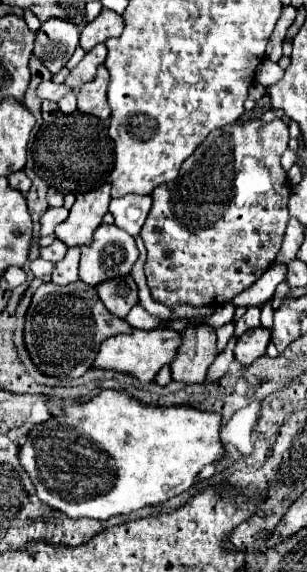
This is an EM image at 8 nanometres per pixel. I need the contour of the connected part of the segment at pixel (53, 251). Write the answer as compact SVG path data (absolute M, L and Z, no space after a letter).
M57 239L53 245L41 249L41 257L43 257L43 259L49 259L49 261L53 261L53 263L61 261L61 259L65 257L65 253L67 253L67 245L65 245L63 241L59 241L59 239Z

